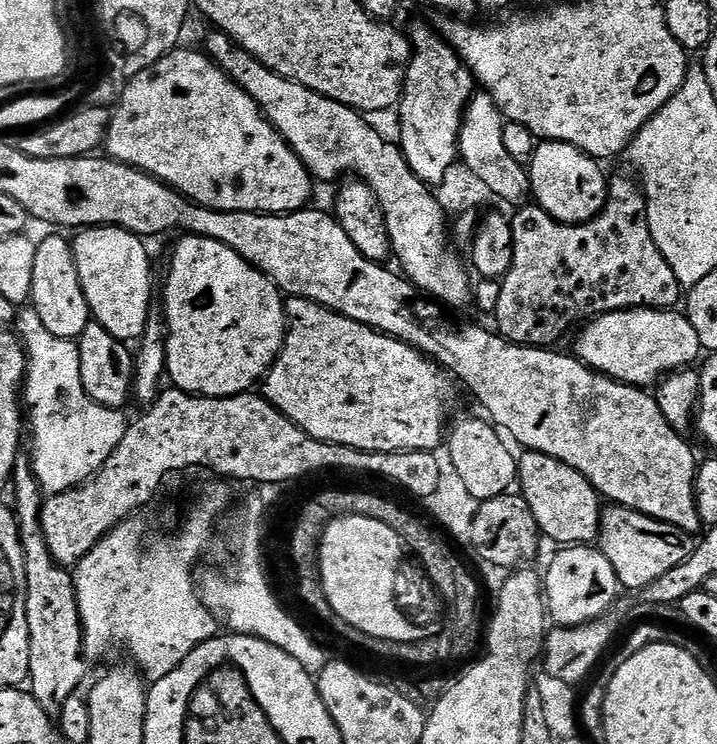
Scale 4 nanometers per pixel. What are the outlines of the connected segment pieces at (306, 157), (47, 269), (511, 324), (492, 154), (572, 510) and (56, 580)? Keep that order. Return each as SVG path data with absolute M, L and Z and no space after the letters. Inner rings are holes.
M209 31L202 48L208 59L221 68L239 88L246 90L250 98L254 98L268 121L296 151L313 178L336 182L349 176L364 181L384 211L395 259L400 259L399 267L403 275L419 291L421 288L429 292L434 299L444 304L464 304L467 300L469 303L474 288L470 280L468 284L470 272L465 261L463 264L456 257L455 250L448 245L449 217L436 201L433 189L423 184L414 170L410 170L399 143L392 141L391 144L374 125L367 124L364 121L367 119L355 108L334 102L298 82L271 72L249 52L236 47L236 43L225 32Z
M48 236L44 241L35 245L32 254L32 292L30 307L36 311L36 316L40 319L40 324L52 336L57 336L60 340L79 341L82 330L90 322L90 313L86 294L82 290L82 282L78 278L78 266L74 262L74 254L69 237Z
M628 176L611 177L606 206L585 224L559 224L538 206L526 207L521 207L521 212L511 217L514 258L510 270L500 280L498 306L494 313L495 327L505 340L530 348L556 346L572 327L575 329L607 312L627 308L672 310L679 305L676 304L679 300L681 303L680 283L650 234L644 189L633 177L632 180Z
M477 91L468 101L467 110L461 121L458 154L461 161L487 185L495 199L498 197L504 202L520 204L531 193L531 180L527 167L516 162L506 151L505 142L502 140L504 125L503 116L488 92Z
M525 451L518 460L518 492L530 502L541 533L556 546L588 546L600 535L602 497L578 470L541 452Z
M27 455L16 457L16 466L12 470L11 487L16 487L16 504L14 511L20 523L20 541L24 547L24 565L26 566L26 622L30 630L30 691L32 697L46 710L50 717L59 717L62 706L66 706L66 698L77 695L81 691L80 683L84 680L84 630L80 626L80 611L76 601L76 587L72 581L72 572L63 568L50 554L46 546L46 538L40 529L40 505L42 493L32 473L32 466Z

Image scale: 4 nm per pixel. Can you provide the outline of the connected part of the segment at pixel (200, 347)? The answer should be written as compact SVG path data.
M185 235L184 240L176 244L176 249L172 252L172 261L168 264L168 277L164 280L164 316L167 320L167 379L172 379L171 383L184 392L190 392L194 396L242 396L253 391L252 388L261 383L267 376L269 368L275 362L276 356L280 352L280 347L284 345L284 334L286 331L286 317L284 314L285 297L279 288L273 284L270 277L257 270L250 262L246 262L237 252L230 250L222 242L214 242L205 236Z

